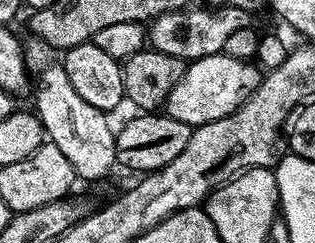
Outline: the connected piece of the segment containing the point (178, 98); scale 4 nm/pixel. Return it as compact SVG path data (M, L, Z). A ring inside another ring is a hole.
M225 54L189 61L180 82L176 82L176 86L172 86L166 96L165 115L176 118L176 122L190 125L191 129L208 122L216 122L216 118L224 118L240 107L252 94L252 90L260 86L263 75L263 69L257 63Z

